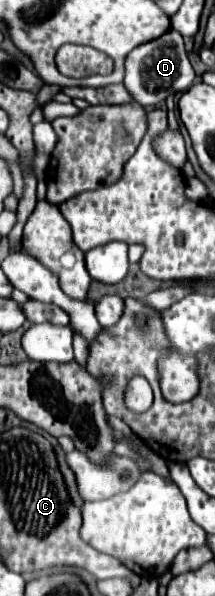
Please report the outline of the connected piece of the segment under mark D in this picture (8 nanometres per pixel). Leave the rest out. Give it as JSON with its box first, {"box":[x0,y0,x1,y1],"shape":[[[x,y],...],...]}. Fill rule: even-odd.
{"box":[124,29,194,107],"shape":[[[174,29],[166,31],[164,35],[160,35],[150,43],[136,47],[134,51],[130,51],[126,59],[124,87],[128,89],[128,93],[132,93],[132,99],[136,99],[144,107],[164,101],[170,93],[186,91],[192,85],[192,81],[194,81],[194,69],[188,61],[184,39]]]}

